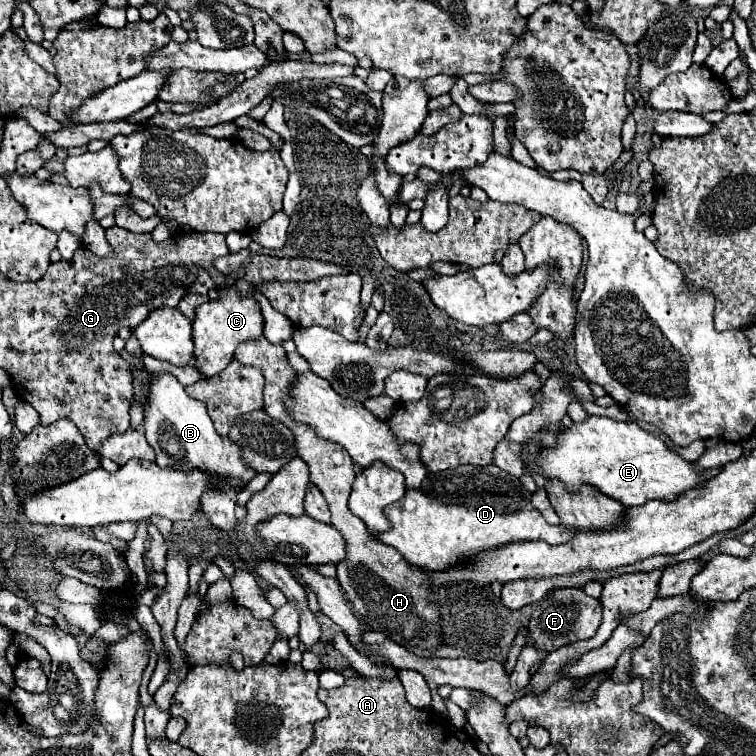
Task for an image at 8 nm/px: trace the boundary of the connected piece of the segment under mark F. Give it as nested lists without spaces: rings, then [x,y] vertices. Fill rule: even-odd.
[[[561,588],[553,590],[549,596],[545,596],[541,602],[535,604],[527,628],[531,630],[529,634],[535,648],[541,654],[549,654],[565,644],[573,644],[577,640],[587,640],[595,636],[599,624],[601,624],[601,602],[597,598],[587,596],[583,588]]]

